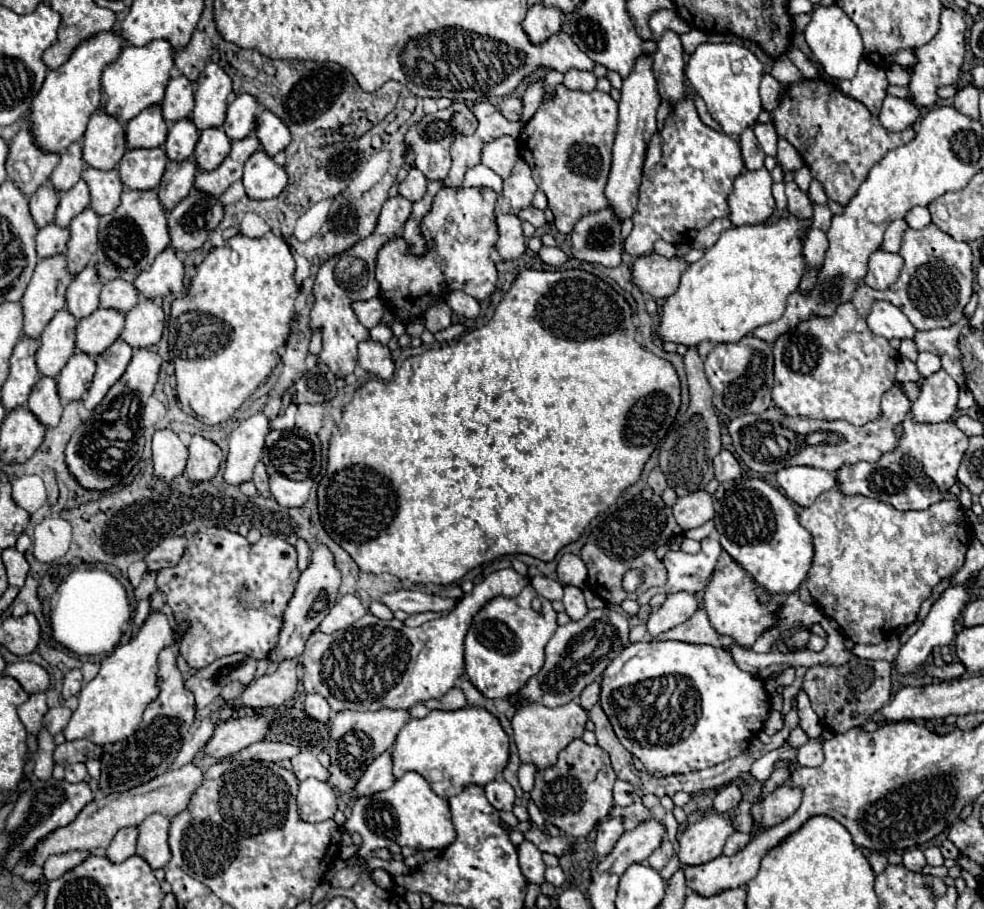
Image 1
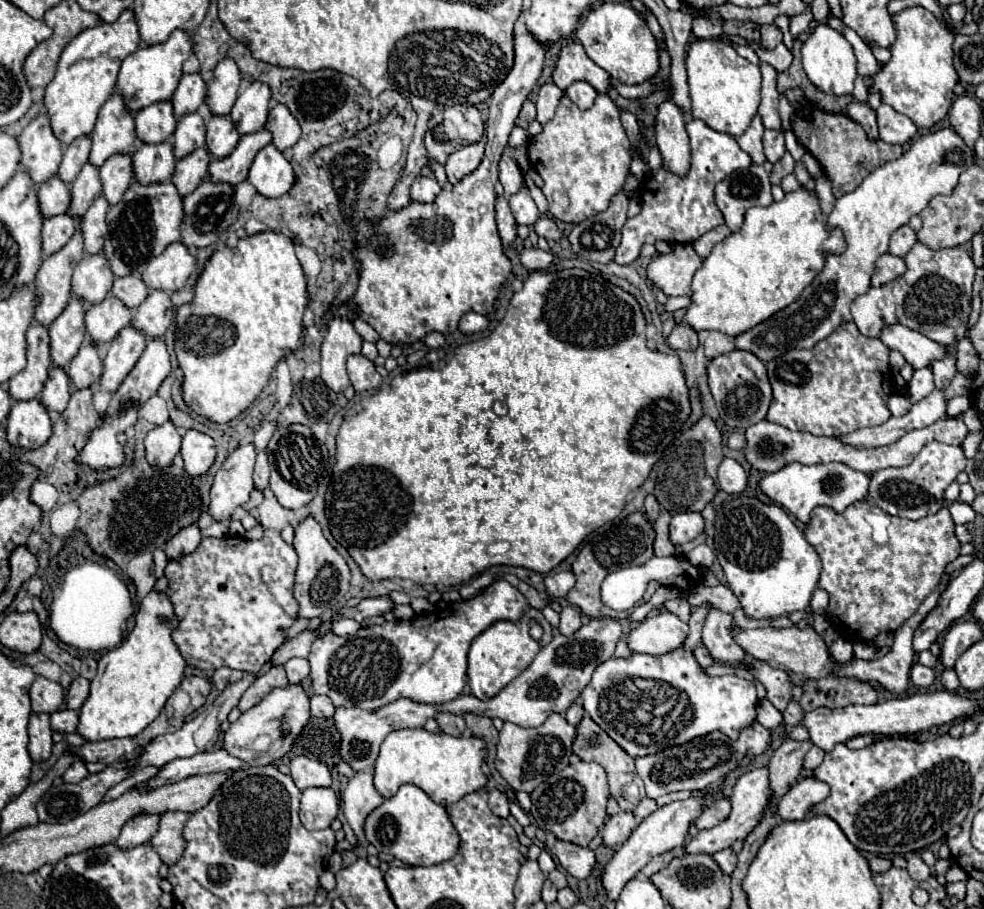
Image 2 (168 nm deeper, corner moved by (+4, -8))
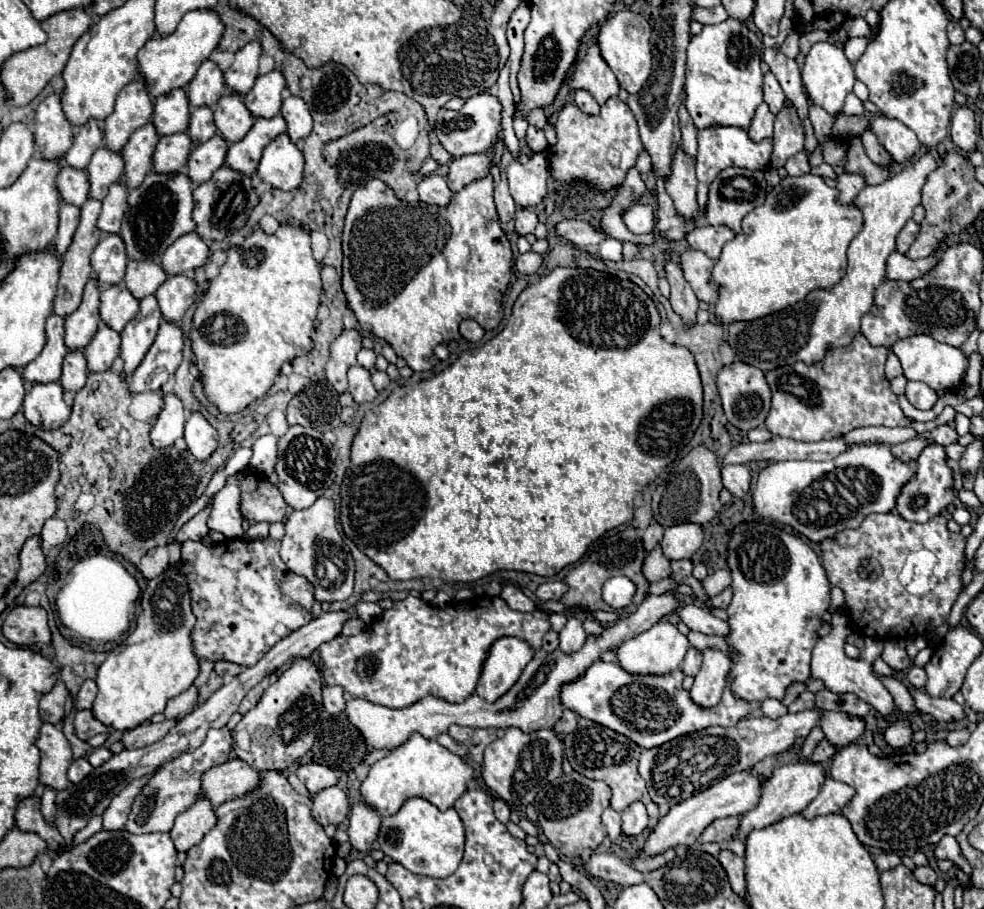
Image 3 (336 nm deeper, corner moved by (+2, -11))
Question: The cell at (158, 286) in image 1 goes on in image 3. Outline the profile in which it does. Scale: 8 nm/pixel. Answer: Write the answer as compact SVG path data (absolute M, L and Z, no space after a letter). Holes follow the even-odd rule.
M185 234L177 238L163 254L161 258L161 268L167 276L179 276L179 274L189 274L201 266L205 266L209 258L209 248L207 244L195 234Z

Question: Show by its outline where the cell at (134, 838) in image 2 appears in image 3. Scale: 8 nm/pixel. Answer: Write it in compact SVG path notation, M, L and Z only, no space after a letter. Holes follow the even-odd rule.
M227 726L219 728L219 730L209 730L205 744L201 748L197 748L197 752L181 754L179 758L157 768L155 776L143 788L141 796L137 796L137 800L133 802L133 808L131 808L127 826L125 826L127 832L131 832L131 834L169 832L173 828L173 820L201 798L201 788L199 788L201 774L213 766L227 762L231 758L231 746L233 746L233 738L231 738L231 732Z

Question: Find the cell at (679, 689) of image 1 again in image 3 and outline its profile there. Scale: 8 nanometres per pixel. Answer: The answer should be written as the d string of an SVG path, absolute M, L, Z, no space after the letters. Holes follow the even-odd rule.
M601 662L589 666L585 676L561 690L561 702L579 716L607 726L627 736L637 746L649 750L657 748L677 736L691 734L709 726L731 728L751 714L751 704L737 698L727 686L723 698L713 708L703 708L691 700L689 690L683 688L685 674L681 670L669 674L629 674L615 662Z

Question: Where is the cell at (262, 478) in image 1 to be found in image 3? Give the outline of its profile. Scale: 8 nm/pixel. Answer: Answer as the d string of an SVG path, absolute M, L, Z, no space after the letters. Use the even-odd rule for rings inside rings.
M267 434L261 436L253 444L253 458L249 462L249 470L259 476L271 476L277 458L277 436Z

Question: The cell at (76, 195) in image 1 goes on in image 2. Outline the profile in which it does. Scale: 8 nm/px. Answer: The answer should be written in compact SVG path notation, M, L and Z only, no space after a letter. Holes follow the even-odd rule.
M85 163L81 173L77 175L77 179L71 183L71 193L73 193L73 201L71 201L71 209L69 215L71 217L79 217L83 215L89 207L91 201L101 195L103 185L99 181L99 167Z

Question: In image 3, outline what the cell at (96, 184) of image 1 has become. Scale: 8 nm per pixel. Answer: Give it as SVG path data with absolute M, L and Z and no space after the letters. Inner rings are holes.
M145 124L143 128L135 130L131 138L127 140L125 148L121 150L121 158L125 162L123 172L123 184L133 190L141 186L141 180L151 172L151 154L157 144L159 136L153 128L153 124Z

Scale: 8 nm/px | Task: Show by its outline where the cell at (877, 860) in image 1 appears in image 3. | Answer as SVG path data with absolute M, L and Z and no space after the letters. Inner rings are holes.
M879 854L879 856L873 858L873 862L875 862L875 866L877 866L879 872L883 872L883 870L891 870L891 868L895 868L895 866L901 864L899 856L895 856L895 854Z

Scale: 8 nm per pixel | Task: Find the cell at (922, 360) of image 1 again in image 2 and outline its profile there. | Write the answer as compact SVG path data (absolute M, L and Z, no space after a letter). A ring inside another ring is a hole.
M929 367L917 369L913 373L913 377L911 377L911 381L907 383L907 399L909 399L909 403L921 401L923 397L927 397L927 393L931 393L931 389L935 389L931 369Z

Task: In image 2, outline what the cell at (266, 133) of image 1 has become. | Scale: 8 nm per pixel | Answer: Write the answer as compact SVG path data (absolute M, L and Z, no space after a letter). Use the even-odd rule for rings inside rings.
M281 103L269 111L265 129L273 133L273 143L281 151L285 151L287 147L293 147L301 137L299 121L295 121L295 115L287 109L287 105L281 105Z

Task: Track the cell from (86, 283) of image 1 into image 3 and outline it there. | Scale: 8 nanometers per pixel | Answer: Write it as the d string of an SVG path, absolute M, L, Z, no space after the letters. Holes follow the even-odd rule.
M103 236L91 254L91 268L97 274L99 286L119 284L125 276L125 266L127 266L127 256L125 256L125 246L121 244L121 238L119 236Z

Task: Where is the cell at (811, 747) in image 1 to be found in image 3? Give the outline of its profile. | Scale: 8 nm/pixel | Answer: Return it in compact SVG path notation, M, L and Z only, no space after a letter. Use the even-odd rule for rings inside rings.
M821 740L821 742L819 742L819 746L815 748L813 756L811 756L811 762L815 762L815 764L825 762L825 760L829 760L833 754L835 754L835 748L833 748L827 740Z

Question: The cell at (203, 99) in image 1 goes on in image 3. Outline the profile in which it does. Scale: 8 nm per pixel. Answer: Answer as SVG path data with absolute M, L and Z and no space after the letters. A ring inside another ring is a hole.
M257 42L245 44L237 54L229 70L223 74L225 84L229 92L245 96L257 78L257 68L259 68L259 56L261 56L261 46Z

